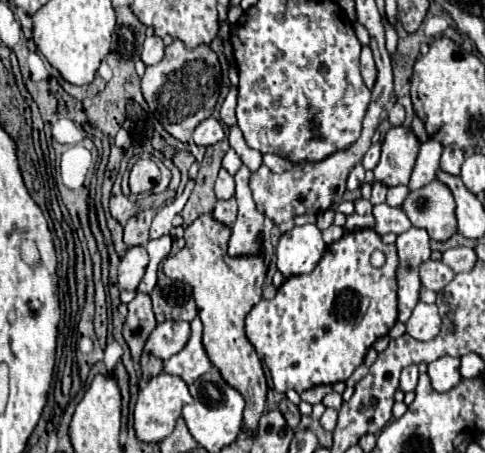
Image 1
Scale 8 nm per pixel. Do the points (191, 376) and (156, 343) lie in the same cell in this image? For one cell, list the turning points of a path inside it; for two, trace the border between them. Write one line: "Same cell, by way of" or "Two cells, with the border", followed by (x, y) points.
Two cells, with the border (164, 362), (182, 351), (190, 340), (190, 322)

